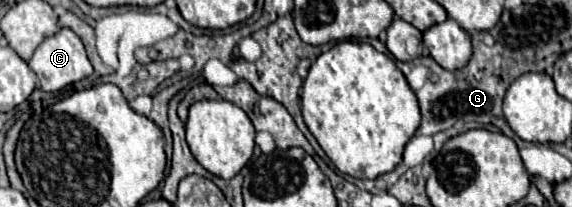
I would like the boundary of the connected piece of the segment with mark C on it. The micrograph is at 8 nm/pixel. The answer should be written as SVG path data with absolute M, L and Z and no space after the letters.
M61 29L57 35L47 37L37 51L33 53L29 67L35 71L35 75L39 77L39 87L43 91L59 91L71 83L77 83L85 77L89 77L93 73L93 67L87 59L85 47L81 43L81 39L71 31L71 29Z

